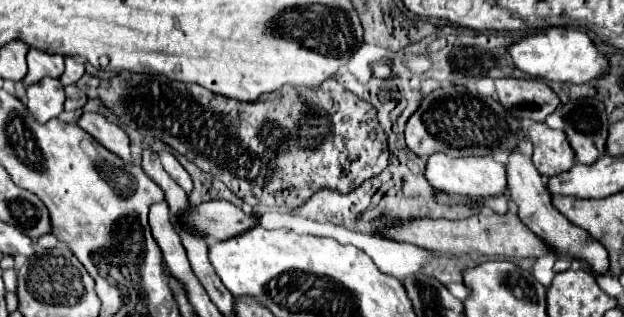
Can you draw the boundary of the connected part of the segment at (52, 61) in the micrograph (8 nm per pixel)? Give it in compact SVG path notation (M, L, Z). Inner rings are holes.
M36 48L28 50L28 74L24 78L24 84L34 84L36 80L42 80L44 76L60 78L64 72L64 56L62 54L46 54Z

